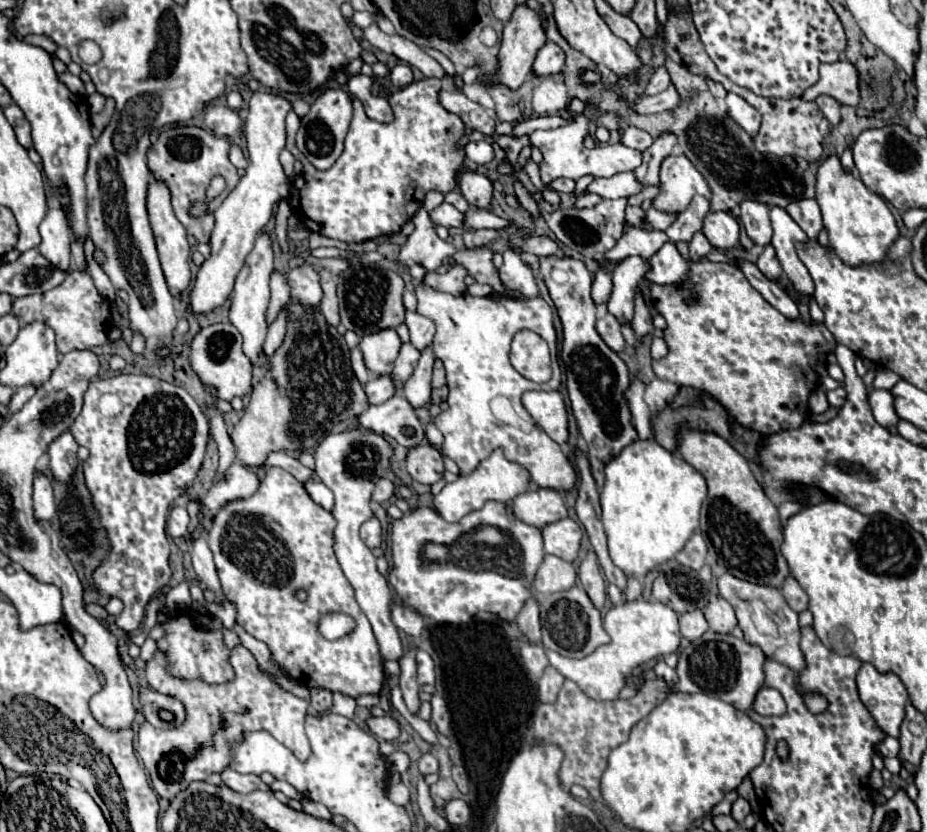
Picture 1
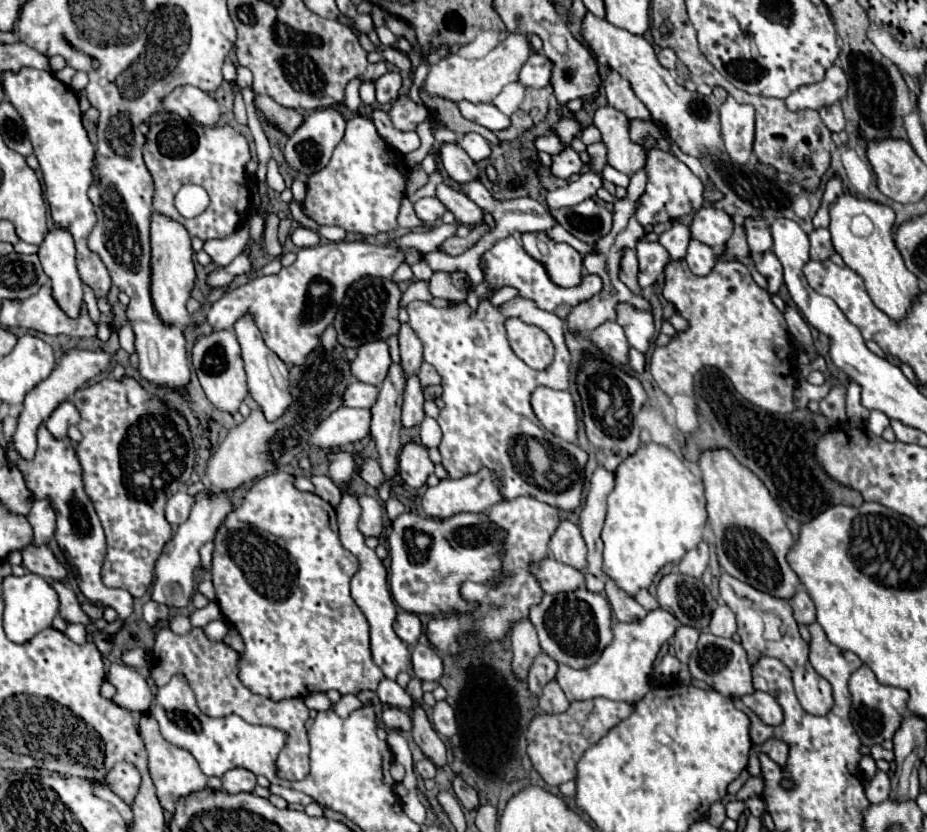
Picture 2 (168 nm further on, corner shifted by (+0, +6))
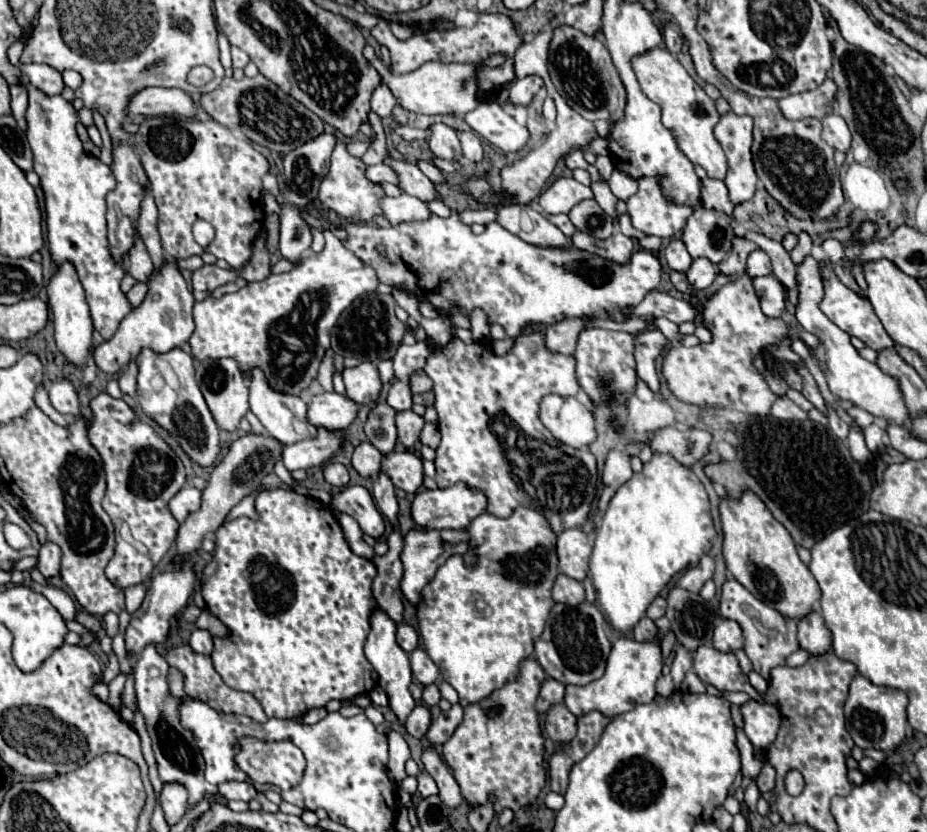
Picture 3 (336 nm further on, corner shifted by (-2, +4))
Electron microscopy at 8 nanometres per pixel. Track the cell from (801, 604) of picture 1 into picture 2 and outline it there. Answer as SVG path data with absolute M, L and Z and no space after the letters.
M799 588L793 594L793 598L789 600L789 604L791 604L795 620L799 624L811 624L815 620L815 604L813 604L813 600L809 598L809 594L803 588Z

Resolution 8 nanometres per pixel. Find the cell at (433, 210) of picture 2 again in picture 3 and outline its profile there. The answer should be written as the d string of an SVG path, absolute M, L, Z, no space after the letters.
M399 194L397 198L383 196L379 200L379 206L381 206L383 216L391 224L409 222L409 220L423 220L423 218L427 218L427 214L431 214L423 200L419 200L415 196L409 196L409 194Z

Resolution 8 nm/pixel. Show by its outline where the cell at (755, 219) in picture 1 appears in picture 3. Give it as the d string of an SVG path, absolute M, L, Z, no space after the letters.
M757 250L749 256L747 260L747 276L757 278L757 276L767 276L771 274L771 260L763 250Z

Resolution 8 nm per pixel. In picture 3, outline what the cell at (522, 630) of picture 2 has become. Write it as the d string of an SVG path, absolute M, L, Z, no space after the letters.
M527 658L527 662L523 662L519 678L515 682L509 682L507 686L503 686L503 690L495 690L495 694L489 694L489 698L483 698L465 708L463 722L457 726L453 736L443 744L443 752L441 752L443 762L451 768L457 784L461 786L461 794L471 808L487 804L489 794L495 794L497 796L495 812L503 812L505 808L519 810L519 808L527 806L529 802L533 802L539 796L539 792L543 790L545 780L547 780L545 766L543 766L545 738L539 730L535 702L537 702L537 696L539 696L539 690L543 686L545 678L547 678L547 674L543 674L543 670L539 670L539 664L535 662L535 658Z

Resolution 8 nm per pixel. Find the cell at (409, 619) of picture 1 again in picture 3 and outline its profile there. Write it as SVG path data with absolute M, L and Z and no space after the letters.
M401 624L401 626L397 626L397 642L399 642L399 646L409 654L409 652L413 652L413 650L417 648L419 636L417 636L417 632L415 632L413 626Z

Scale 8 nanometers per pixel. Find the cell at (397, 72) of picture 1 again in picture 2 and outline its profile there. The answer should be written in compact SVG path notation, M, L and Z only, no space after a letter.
M387 72L377 80L377 102L393 102L399 96L403 80L399 72Z

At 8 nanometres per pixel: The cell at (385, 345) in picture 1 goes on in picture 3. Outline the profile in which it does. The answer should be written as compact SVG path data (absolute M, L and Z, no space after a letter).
M363 362L355 368L345 368L343 382L345 382L345 396L357 402L359 406L371 404L379 398L381 380L379 380L375 364L371 362Z

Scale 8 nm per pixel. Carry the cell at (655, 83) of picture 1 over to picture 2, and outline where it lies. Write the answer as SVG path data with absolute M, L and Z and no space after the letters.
M663 48L661 52L659 52L659 62L661 62L661 66L663 68L667 68L667 70L675 70L675 64L677 64L677 56L675 56L675 52L671 50L671 48Z

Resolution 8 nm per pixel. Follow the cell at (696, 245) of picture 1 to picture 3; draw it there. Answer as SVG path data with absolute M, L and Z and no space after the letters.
M697 258L693 260L689 272L687 272L687 278L689 278L689 284L695 288L695 290L707 290L713 280L715 280L717 272L715 272L715 266L711 262L707 262L707 258Z

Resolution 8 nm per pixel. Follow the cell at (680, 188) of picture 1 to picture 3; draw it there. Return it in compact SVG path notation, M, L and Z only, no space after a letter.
M655 178L639 180L639 190L627 200L627 210L637 230L659 238L677 236L693 214L689 206L671 206L663 198Z

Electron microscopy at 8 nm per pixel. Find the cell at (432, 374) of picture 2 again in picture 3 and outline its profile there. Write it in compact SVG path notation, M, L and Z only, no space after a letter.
M423 370L411 374L409 384L411 384L411 392L413 394L423 394L423 392L431 390L431 380L427 378L427 374L423 374Z

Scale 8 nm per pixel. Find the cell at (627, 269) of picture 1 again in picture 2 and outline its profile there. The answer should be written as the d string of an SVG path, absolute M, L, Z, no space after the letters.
M619 302L617 304L617 324L625 330L625 336L629 344L641 352L647 352L649 340L653 336L653 318L649 312L633 308L629 302Z

